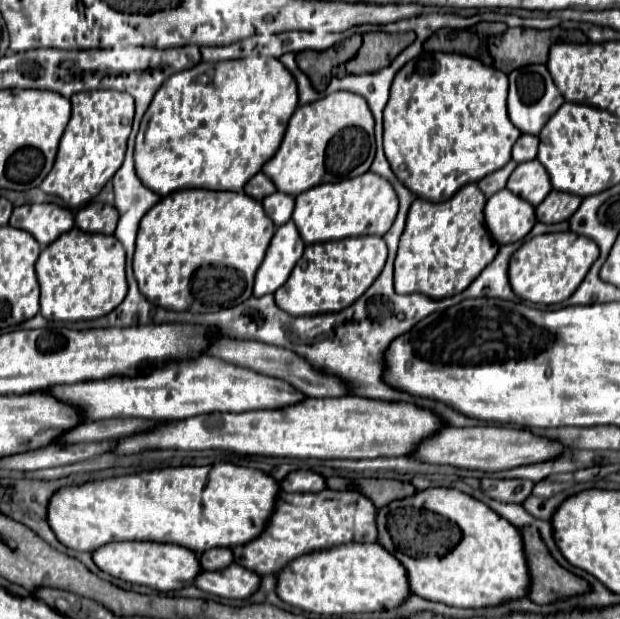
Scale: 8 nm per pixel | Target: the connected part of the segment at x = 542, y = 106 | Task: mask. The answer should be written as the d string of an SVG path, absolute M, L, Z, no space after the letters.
M527 65L509 73L509 119L521 133L539 135L549 117L565 103L545 65Z

